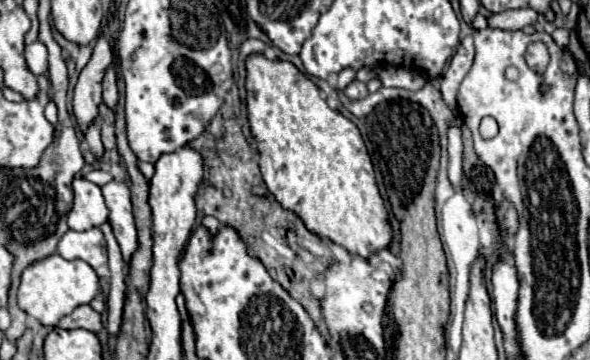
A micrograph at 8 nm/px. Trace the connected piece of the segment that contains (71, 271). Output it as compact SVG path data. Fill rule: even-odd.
M51 254L35 264L31 264L21 278L19 286L19 306L43 326L57 326L57 322L73 312L81 304L91 304L91 300L101 292L99 276L83 260L65 260L59 254Z

